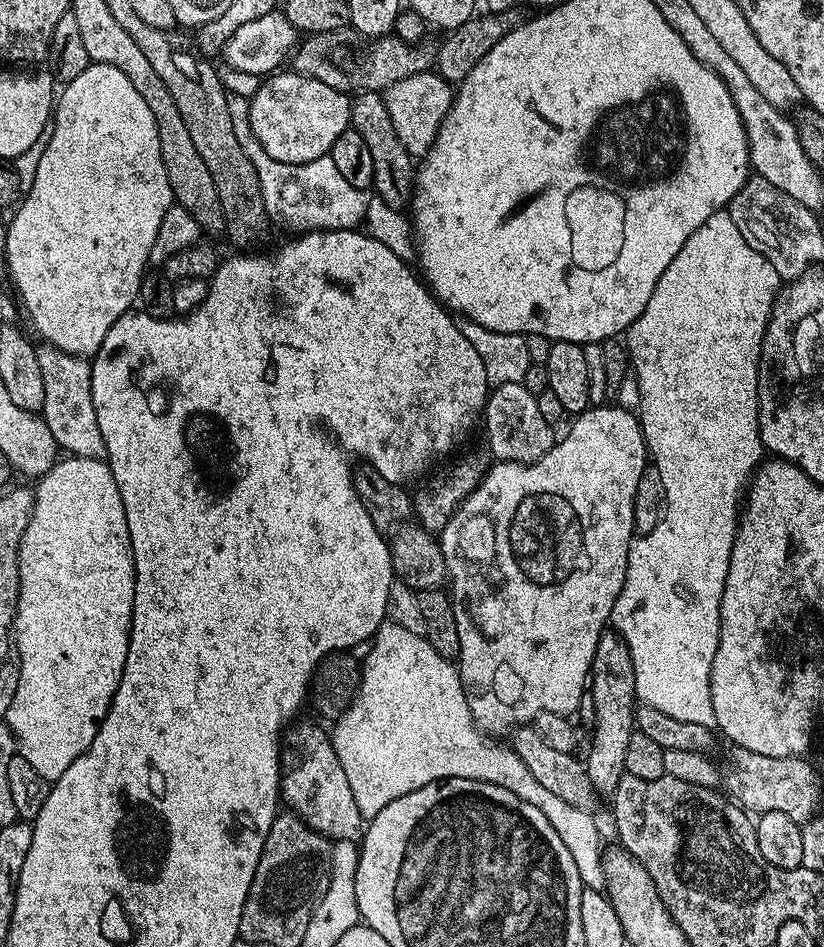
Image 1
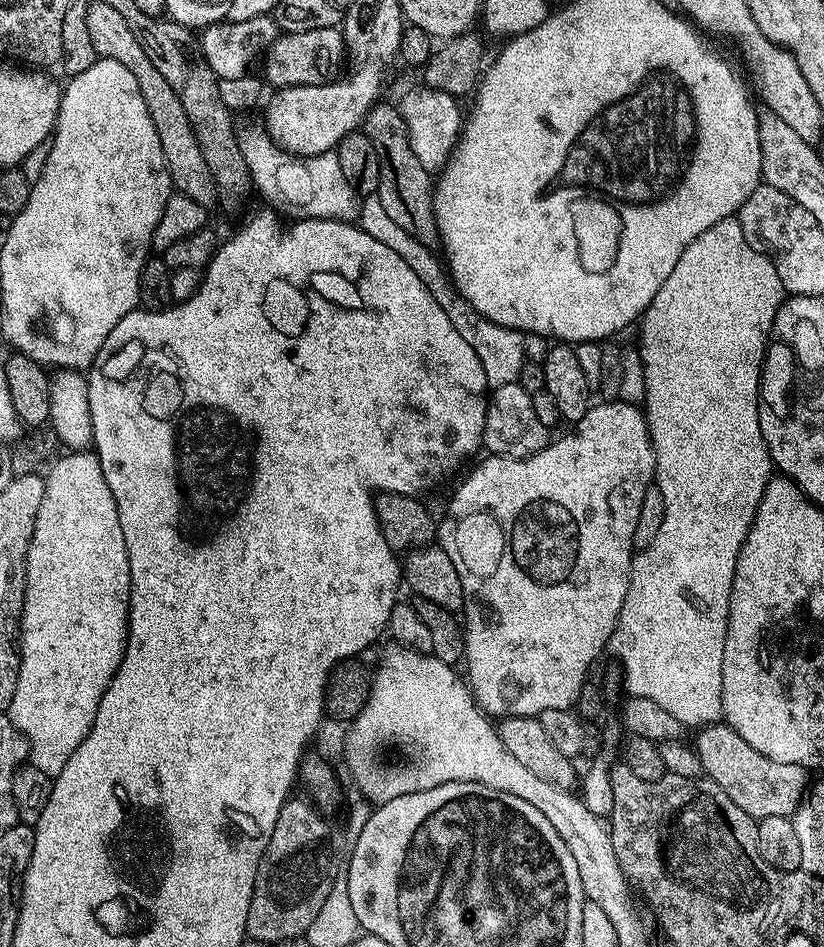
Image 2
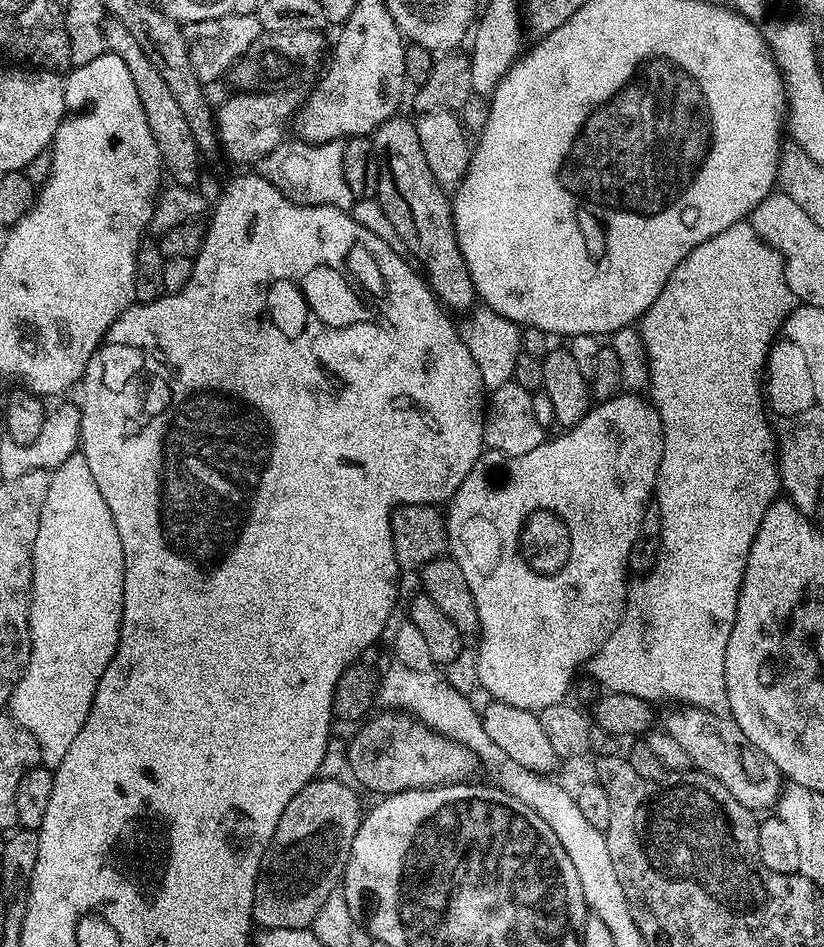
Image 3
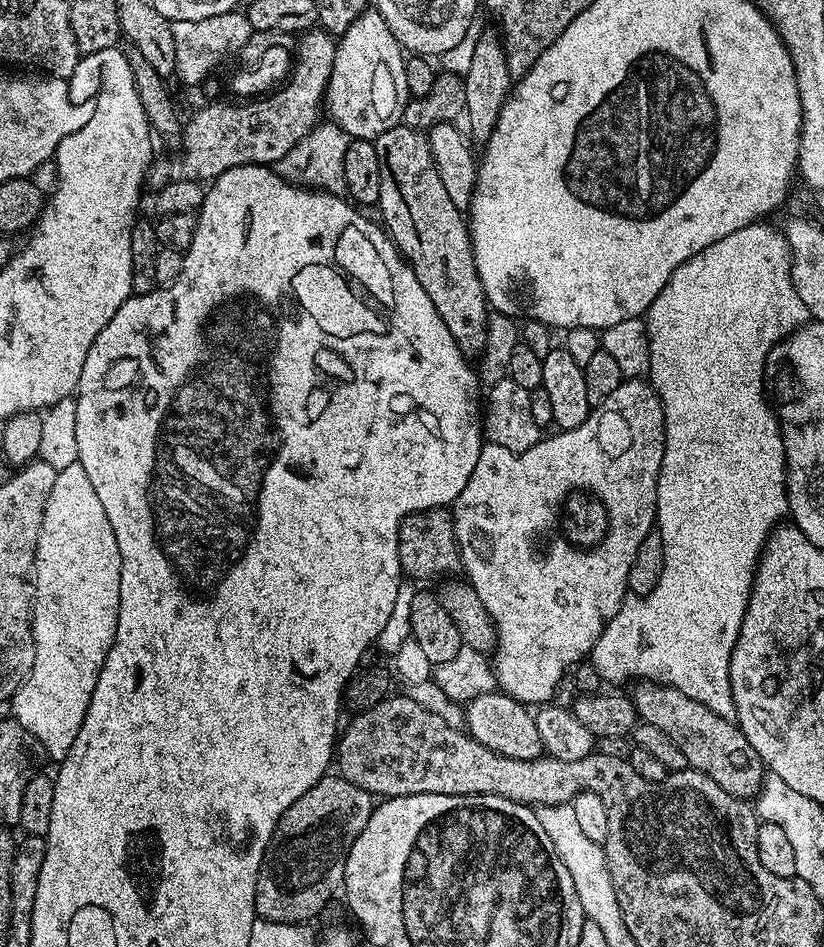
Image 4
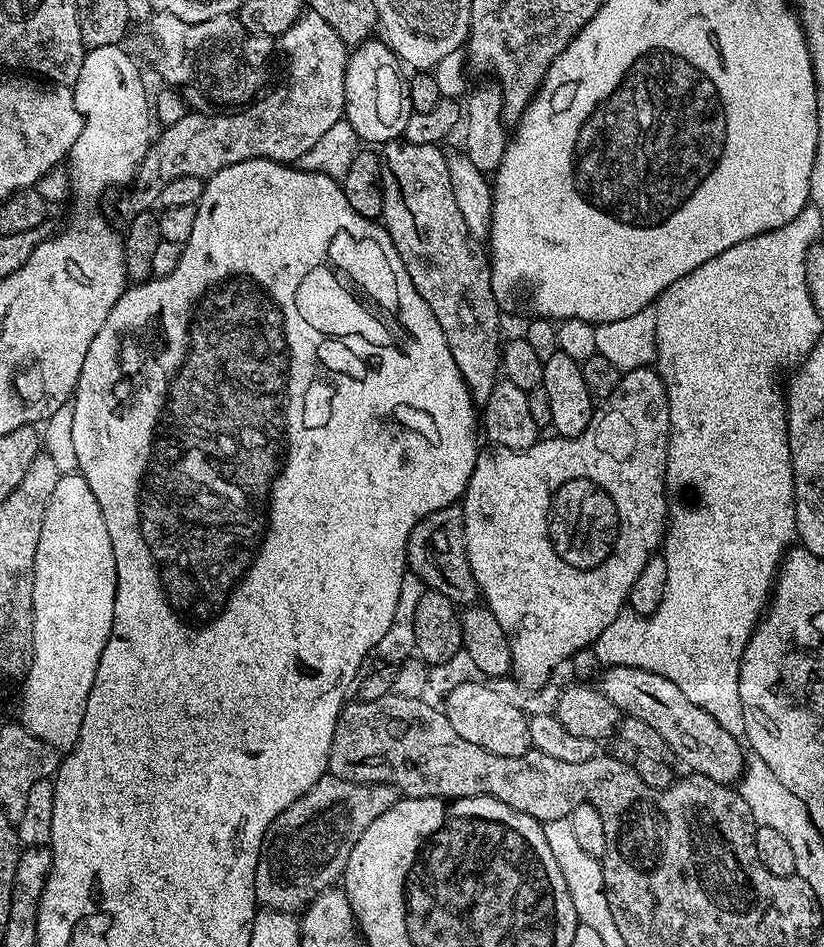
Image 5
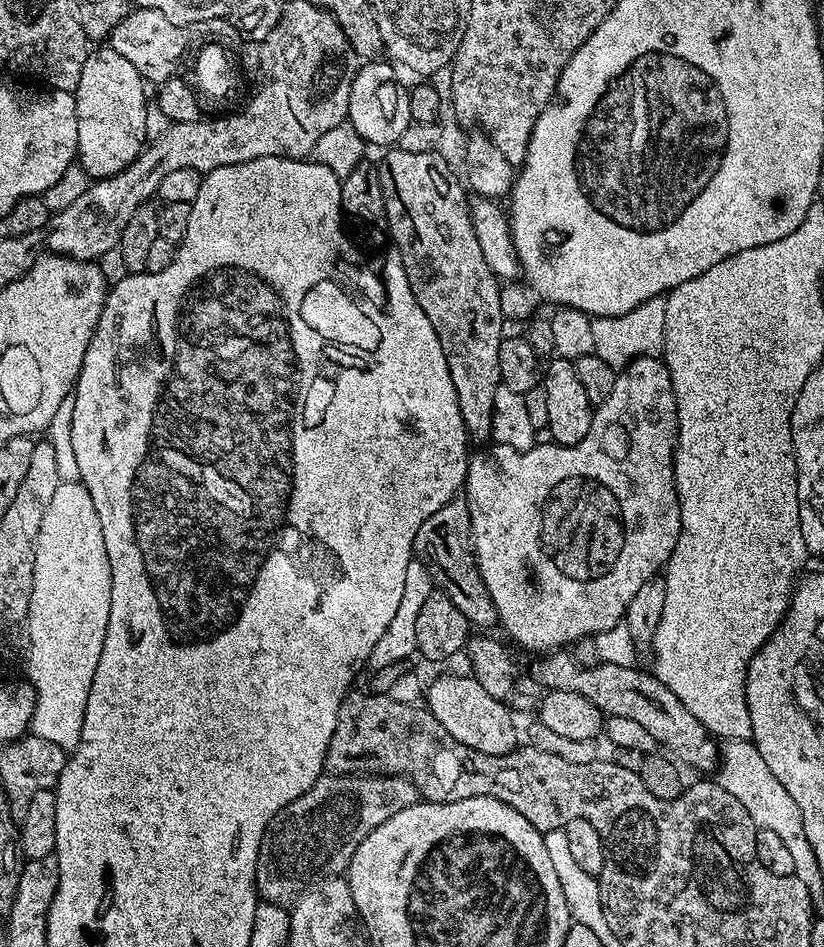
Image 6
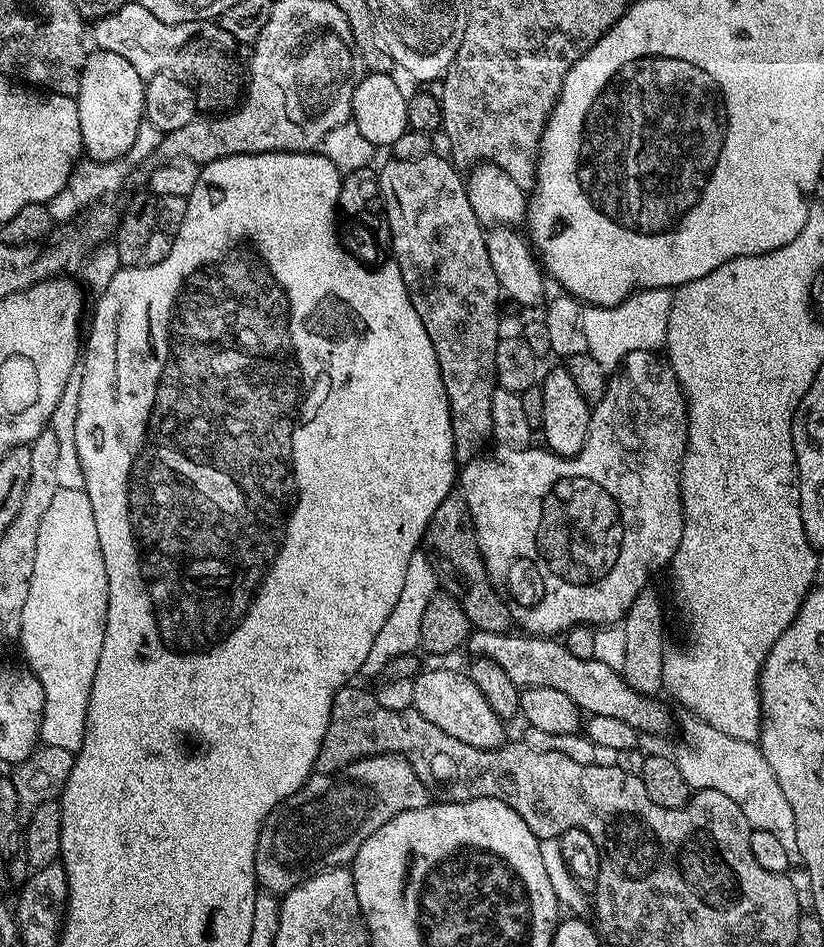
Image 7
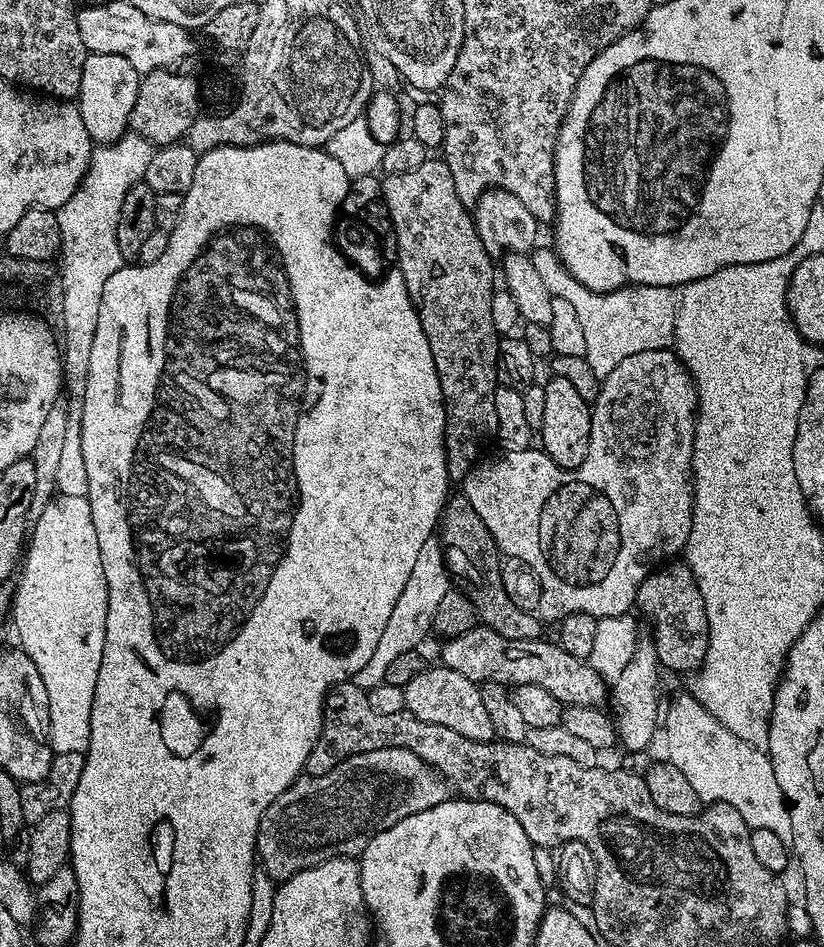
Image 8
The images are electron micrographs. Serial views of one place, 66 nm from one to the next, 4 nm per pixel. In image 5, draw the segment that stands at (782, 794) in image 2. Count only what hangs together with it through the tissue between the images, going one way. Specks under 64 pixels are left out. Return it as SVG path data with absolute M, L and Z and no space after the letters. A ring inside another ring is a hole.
M605 667L599 680L600 695L616 707L617 713L638 718L646 722L646 726L654 726L654 730L662 734L668 749L677 761L680 759L682 763L692 767L689 769L693 773L719 784L733 783L732 775L735 774L736 763L740 760L741 741L722 730L704 710L694 706L686 698L686 694L682 694L682 690L674 686L674 682L662 678L657 672L647 672L641 668L616 667Z

